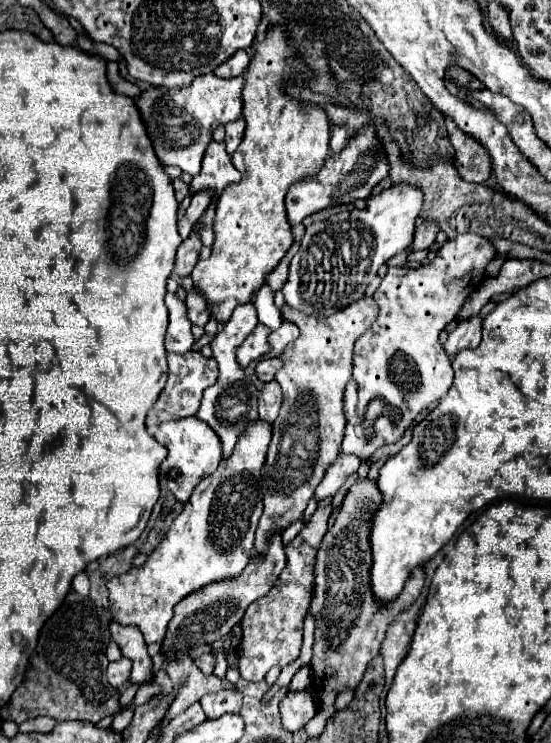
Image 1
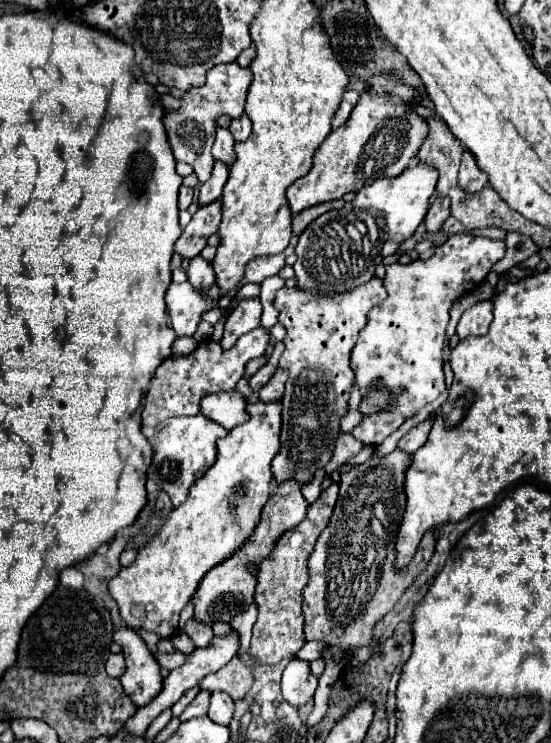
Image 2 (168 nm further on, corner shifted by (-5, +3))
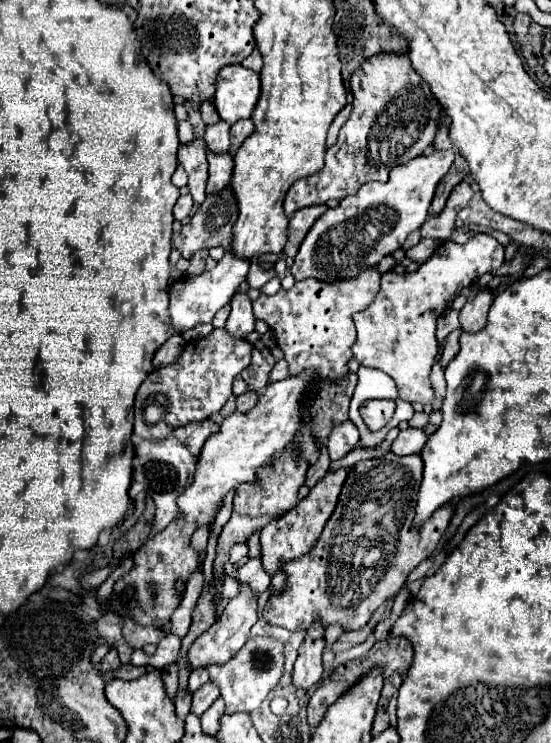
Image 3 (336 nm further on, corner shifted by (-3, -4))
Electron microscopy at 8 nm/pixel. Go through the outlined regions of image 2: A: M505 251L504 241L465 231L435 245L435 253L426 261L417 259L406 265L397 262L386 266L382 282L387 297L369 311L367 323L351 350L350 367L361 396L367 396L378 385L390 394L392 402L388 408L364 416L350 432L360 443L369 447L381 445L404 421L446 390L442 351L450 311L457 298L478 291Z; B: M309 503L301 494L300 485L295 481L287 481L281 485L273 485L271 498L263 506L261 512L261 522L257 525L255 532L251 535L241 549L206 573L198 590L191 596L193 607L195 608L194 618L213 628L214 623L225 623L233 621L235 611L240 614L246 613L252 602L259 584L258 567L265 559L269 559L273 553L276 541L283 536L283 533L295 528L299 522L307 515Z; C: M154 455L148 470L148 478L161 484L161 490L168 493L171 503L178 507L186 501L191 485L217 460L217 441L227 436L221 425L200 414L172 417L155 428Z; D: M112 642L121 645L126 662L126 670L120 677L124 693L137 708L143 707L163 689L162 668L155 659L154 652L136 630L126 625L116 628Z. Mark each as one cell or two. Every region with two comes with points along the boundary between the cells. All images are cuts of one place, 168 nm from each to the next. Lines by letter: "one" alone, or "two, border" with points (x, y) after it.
A: one
B: one
C: one
D: one

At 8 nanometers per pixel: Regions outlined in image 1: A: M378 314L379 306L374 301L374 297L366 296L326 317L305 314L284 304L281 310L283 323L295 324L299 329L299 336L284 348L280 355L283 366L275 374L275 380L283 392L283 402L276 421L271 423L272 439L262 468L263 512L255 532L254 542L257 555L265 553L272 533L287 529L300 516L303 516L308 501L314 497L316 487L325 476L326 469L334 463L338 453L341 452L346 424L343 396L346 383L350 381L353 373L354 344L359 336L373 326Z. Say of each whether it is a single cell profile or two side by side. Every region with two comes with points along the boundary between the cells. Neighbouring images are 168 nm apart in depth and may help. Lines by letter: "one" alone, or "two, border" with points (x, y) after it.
A: one

